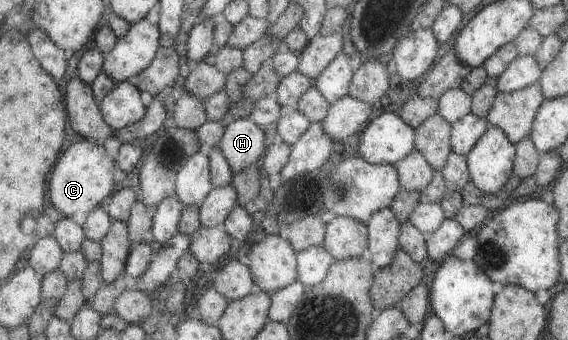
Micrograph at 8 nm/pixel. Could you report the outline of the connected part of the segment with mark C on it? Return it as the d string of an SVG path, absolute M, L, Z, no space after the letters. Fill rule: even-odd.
M83 138L71 144L56 158L47 179L53 208L65 217L73 216L77 212L88 213L93 207L97 207L105 196L109 196L114 184L112 174L115 168L114 160L105 153L102 144Z

